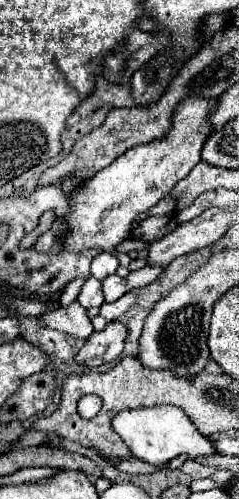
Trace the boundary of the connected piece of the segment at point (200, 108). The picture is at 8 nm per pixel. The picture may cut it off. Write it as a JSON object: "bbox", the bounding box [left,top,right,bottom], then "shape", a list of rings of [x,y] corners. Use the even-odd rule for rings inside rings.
{"bbox":[33,97,217,253],"shape":[[[187,97],[177,105],[171,131],[157,141],[137,145],[115,159],[109,167],[99,171],[93,179],[79,185],[71,195],[71,209],[65,217],[55,219],[51,229],[45,231],[33,245],[39,253],[59,251],[115,251],[115,247],[129,237],[131,223],[137,215],[149,211],[163,197],[171,193],[177,181],[181,181],[199,161],[201,147],[209,137],[207,113],[211,113],[217,99]]]}

